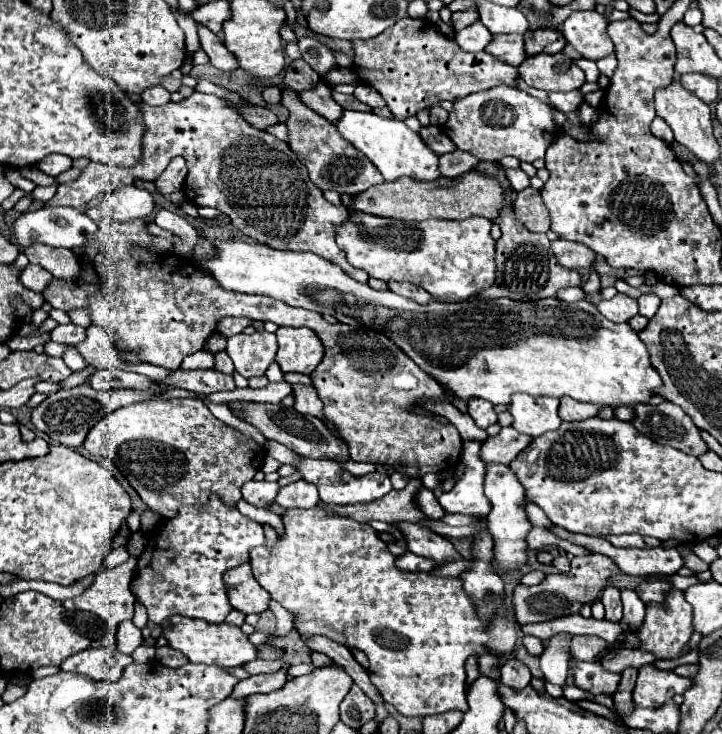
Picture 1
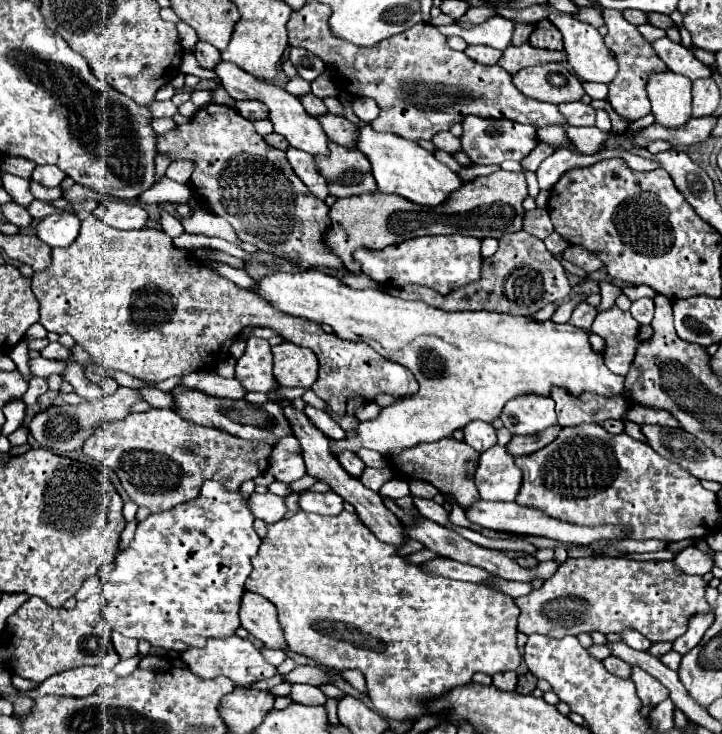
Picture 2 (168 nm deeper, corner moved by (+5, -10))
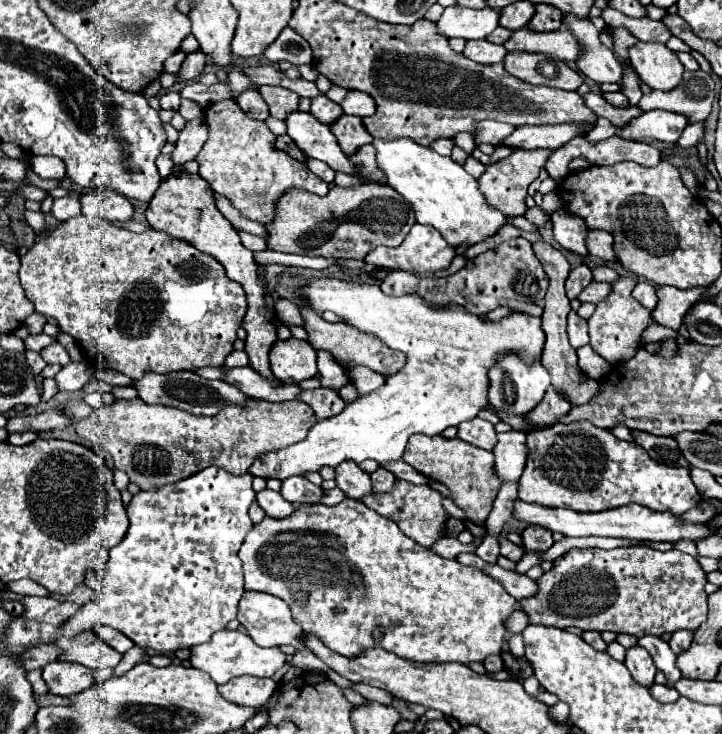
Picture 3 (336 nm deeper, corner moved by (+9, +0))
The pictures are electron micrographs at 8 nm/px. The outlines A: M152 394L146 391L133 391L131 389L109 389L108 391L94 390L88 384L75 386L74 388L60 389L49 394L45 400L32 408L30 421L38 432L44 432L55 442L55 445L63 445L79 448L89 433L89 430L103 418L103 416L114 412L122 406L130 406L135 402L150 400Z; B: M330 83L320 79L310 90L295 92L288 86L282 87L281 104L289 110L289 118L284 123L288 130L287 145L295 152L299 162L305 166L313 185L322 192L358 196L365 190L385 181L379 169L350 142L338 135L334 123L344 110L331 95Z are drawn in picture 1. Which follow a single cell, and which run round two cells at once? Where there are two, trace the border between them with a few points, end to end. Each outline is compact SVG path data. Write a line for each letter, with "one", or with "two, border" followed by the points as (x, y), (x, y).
A: one
B: two, border (299, 93), (300, 99), (305, 104), (333, 123)

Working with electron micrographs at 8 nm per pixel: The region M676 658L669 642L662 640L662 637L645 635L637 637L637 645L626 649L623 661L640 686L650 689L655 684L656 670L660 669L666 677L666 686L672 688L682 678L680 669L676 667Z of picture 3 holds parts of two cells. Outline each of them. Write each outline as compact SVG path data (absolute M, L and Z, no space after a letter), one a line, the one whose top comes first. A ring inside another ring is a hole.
M645 635L637 637L637 645L645 648L652 656L657 669L663 671L666 677L666 686L674 687L674 684L682 678L682 675L680 669L676 667L677 655L670 649L669 642L662 640L662 637Z
M640 645L626 649L624 664L630 671L630 675L640 686L650 689L655 684L654 678L657 667L654 665L652 656Z

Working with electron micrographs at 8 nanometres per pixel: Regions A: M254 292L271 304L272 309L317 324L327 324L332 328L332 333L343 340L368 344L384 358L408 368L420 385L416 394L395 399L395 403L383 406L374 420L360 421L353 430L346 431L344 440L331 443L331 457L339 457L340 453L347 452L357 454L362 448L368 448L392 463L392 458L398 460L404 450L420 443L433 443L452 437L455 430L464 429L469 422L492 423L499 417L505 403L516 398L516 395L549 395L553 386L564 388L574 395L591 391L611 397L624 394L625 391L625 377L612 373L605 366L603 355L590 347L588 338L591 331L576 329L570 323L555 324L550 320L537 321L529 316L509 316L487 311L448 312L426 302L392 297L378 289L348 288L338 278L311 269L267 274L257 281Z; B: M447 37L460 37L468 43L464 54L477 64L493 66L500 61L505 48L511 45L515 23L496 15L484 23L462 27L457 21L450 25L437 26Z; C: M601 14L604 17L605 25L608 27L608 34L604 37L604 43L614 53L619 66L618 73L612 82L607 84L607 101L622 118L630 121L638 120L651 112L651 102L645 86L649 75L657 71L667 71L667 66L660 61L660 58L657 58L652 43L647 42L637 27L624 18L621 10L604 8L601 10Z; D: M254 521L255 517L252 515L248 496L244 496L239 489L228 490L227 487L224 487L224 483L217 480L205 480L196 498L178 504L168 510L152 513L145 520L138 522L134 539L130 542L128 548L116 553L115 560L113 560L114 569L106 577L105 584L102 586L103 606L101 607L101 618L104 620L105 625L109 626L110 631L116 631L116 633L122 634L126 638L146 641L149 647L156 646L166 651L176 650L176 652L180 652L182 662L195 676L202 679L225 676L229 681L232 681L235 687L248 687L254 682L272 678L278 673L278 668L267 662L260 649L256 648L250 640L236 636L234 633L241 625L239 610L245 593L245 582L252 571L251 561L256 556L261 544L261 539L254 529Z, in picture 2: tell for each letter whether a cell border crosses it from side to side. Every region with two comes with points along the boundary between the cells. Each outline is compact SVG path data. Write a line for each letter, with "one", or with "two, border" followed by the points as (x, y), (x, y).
A: one
B: two, border (469, 45), (490, 45), (502, 51)
C: one
D: two, border (234, 633), (221, 638), (210, 638), (204, 646), (193, 646), (181, 653)

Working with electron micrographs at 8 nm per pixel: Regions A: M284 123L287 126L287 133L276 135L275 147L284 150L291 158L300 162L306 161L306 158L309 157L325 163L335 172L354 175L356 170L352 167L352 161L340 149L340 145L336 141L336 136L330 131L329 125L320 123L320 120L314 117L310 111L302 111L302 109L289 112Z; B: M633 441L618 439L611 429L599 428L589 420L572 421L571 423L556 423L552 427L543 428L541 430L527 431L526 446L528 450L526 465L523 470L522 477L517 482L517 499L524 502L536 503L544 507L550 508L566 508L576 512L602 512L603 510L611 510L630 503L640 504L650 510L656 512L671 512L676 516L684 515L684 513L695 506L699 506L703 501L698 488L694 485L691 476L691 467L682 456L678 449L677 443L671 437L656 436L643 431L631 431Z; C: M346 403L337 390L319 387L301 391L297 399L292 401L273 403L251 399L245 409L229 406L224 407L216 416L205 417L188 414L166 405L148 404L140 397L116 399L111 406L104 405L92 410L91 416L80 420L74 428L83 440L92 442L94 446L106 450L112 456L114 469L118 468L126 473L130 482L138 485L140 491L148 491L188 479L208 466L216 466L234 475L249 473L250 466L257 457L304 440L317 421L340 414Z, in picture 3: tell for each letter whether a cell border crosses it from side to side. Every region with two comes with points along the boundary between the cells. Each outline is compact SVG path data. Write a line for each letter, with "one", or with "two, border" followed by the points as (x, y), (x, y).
A: two, border (287, 132), (287, 135), (307, 156)
B: two, border (632, 441), (635, 441), (654, 459), (667, 465), (688, 467)
C: two, border (297, 399), (299, 398), (307, 404), (317, 420)

